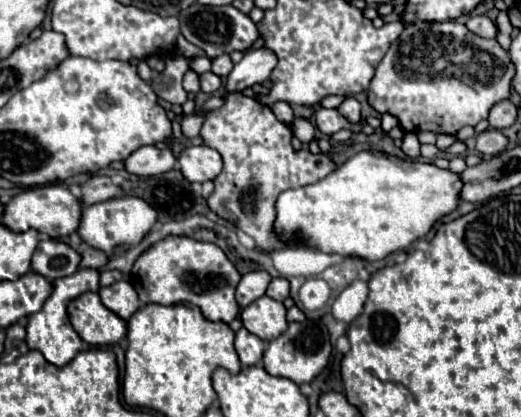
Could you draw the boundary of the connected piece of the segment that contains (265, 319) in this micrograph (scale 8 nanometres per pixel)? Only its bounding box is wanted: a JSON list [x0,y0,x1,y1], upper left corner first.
[243,297,287,341]

